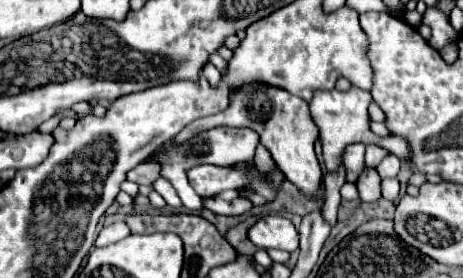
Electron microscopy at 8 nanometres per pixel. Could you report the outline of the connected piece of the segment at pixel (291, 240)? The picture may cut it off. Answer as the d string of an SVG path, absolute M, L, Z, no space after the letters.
M264 216L250 230L248 238L258 248L280 248L286 252L298 250L298 230L284 216Z

